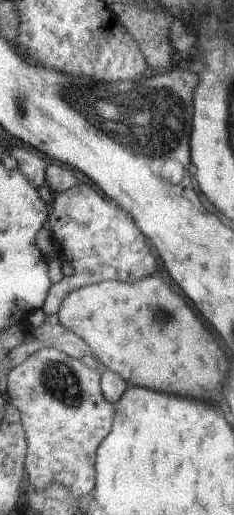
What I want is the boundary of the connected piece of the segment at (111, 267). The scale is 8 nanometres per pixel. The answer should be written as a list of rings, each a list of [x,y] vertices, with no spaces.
[[[79,183],[69,190],[53,194],[53,212],[48,215],[47,225],[52,230],[55,246],[61,260],[70,264],[69,276],[53,283],[47,293],[42,310],[46,315],[57,315],[62,300],[74,290],[103,281],[136,283],[155,272],[155,258],[145,242],[146,236],[134,225],[133,219],[115,201],[97,194],[93,188]]]

